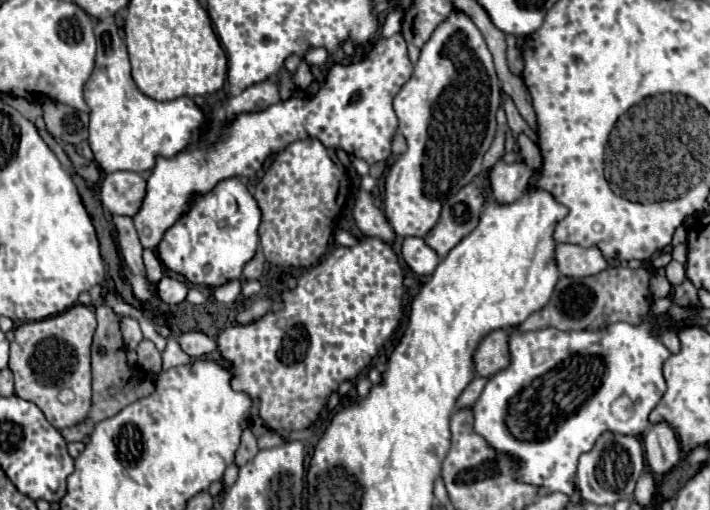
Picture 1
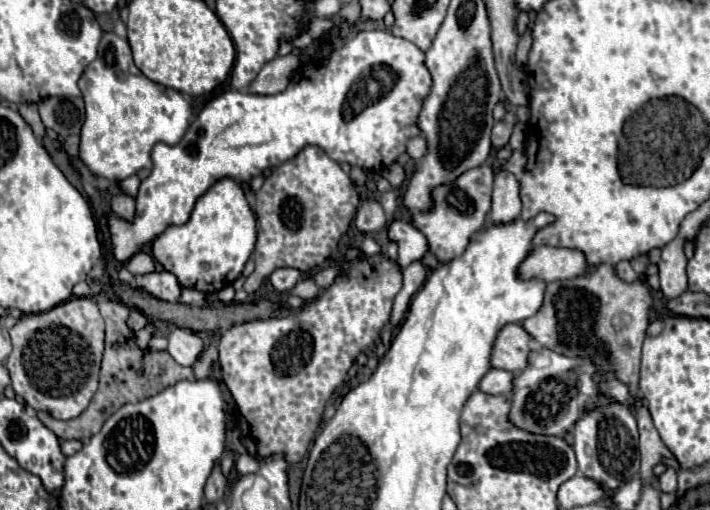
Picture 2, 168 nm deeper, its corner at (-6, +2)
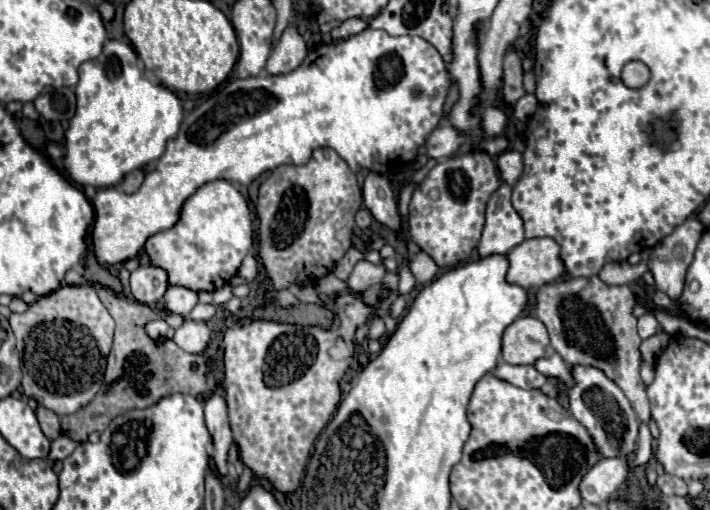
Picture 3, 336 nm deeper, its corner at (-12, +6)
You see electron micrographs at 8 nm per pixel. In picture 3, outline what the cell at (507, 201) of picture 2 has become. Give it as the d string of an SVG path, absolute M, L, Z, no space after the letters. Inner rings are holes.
M502 183L490 197L486 209L486 223L478 243L480 257L506 255L512 247L524 241L524 225L510 201L512 187Z

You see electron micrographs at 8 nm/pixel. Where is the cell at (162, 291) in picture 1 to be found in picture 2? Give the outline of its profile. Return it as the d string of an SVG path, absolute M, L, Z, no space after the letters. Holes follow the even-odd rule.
M168 271L140 275L138 277L138 285L142 289L146 289L150 295L154 295L156 299L164 299L164 301L172 301L172 303L178 301L180 299L180 293L182 293L182 285Z

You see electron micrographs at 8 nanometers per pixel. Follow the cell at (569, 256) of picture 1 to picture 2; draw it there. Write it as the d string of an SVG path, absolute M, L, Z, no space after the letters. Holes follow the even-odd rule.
M536 247L522 263L522 277L538 277L546 283L586 273L588 261L582 251L566 247Z

